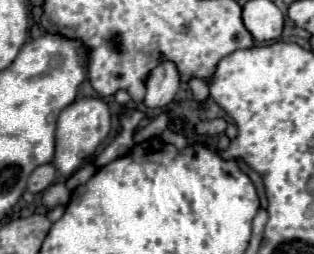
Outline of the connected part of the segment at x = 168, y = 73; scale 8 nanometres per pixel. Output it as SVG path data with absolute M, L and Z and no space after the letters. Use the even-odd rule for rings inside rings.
M164 60L158 68L152 70L146 82L144 106L146 108L166 108L174 100L178 86L180 86L180 76L176 72L176 66Z

